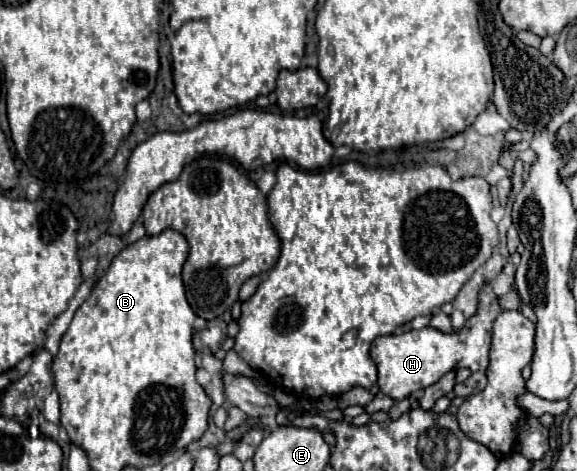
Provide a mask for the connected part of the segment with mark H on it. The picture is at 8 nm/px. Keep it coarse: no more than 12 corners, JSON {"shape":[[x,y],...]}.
{"shape":[[491,285],[457,333],[377,337],[379,389],[401,401],[451,369],[485,372],[501,313]]}

